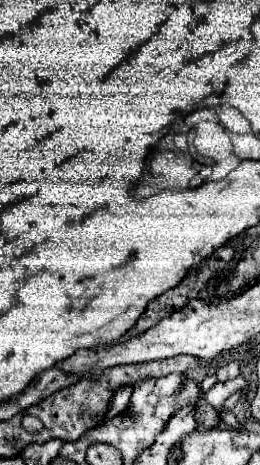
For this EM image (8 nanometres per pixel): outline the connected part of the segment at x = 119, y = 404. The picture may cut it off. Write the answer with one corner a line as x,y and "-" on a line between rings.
121,386
115,396
111,398
111,404
109,404
109,412
107,412
107,420
115,418
117,414
123,414
129,406
129,398
131,398
131,392
133,392
133,386

